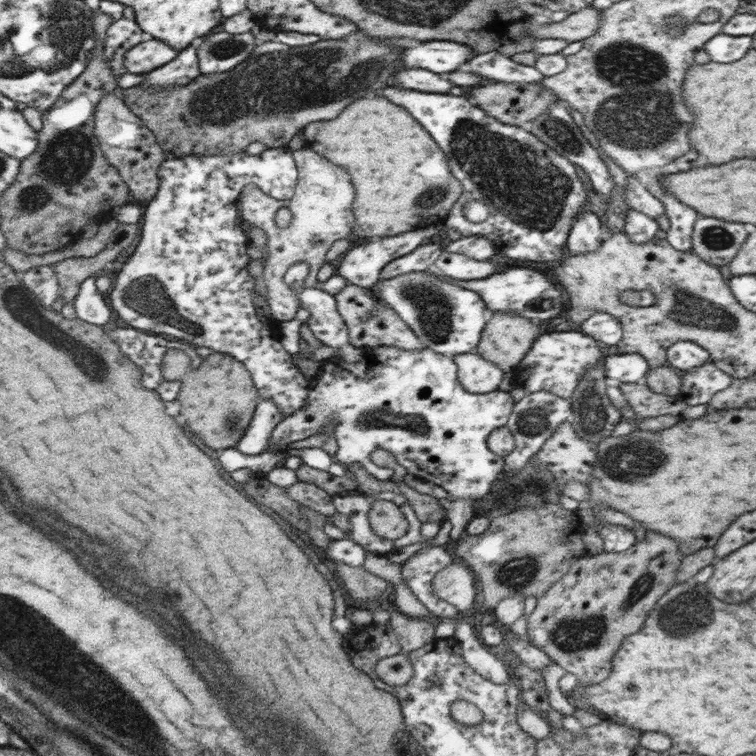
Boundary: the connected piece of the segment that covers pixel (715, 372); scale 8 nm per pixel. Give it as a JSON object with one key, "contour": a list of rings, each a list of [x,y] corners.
{"contour":[[[712,360],[704,362],[696,369],[688,369],[680,373],[682,388],[680,398],[690,406],[711,404],[714,396],[728,388],[732,376],[718,369]]]}

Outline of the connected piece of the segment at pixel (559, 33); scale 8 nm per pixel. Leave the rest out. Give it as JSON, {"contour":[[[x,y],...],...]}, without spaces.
{"contour":[[[592,6],[574,10],[561,22],[530,26],[529,34],[537,39],[554,38],[570,43],[584,41],[599,30],[601,11]]]}

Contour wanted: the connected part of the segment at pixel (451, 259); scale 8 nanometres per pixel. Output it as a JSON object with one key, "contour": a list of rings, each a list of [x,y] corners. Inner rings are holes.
{"contour":[[[446,251],[436,259],[434,268],[456,281],[480,280],[490,274],[496,274],[496,266],[488,260],[480,262],[464,254]]]}

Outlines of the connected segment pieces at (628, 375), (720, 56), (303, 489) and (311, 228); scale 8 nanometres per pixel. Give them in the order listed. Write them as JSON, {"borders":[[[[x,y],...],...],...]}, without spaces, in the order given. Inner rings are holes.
{"borders":[[[[613,354],[605,357],[604,371],[612,383],[637,383],[650,369],[640,354]]],[[[718,34],[703,49],[706,49],[712,62],[734,62],[740,60],[752,48],[752,35],[730,36]]],[[[298,481],[286,490],[287,496],[298,501],[300,505],[308,506],[314,511],[326,516],[332,516],[336,512],[334,504],[332,504],[333,497],[318,488],[315,484]]],[[[308,146],[292,151],[292,154],[298,179],[294,194],[288,200],[276,200],[252,183],[240,191],[238,199],[244,224],[262,228],[268,237],[266,242],[268,259],[262,274],[267,286],[270,314],[276,322],[291,321],[296,317],[298,308],[302,307],[302,301],[298,299],[299,292],[285,282],[286,270],[294,262],[306,262],[309,271],[304,279],[304,288],[315,288],[319,284],[318,271],[326,263],[326,252],[336,240],[351,238],[350,234],[354,228],[354,212],[352,212],[354,186],[346,170],[334,166]],[[284,207],[290,209],[292,218],[288,226],[278,228],[276,213]]]]}

